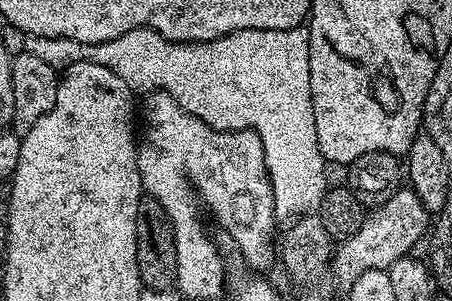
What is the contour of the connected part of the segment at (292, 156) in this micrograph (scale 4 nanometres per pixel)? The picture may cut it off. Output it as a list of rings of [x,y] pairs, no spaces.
[[[305,27],[292,30],[236,30],[215,40],[197,44],[179,44],[177,40],[164,38],[155,28],[137,28],[120,34],[120,38],[85,44],[68,38],[44,38],[26,36],[25,51],[48,62],[48,66],[65,70],[76,62],[96,62],[108,66],[116,78],[120,78],[135,94],[149,94],[155,90],[167,92],[188,114],[200,117],[217,132],[245,132],[252,130],[260,138],[266,155],[266,169],[274,195],[274,215],[297,218],[310,214],[321,205],[328,187],[326,181],[327,160],[320,154],[320,142],[316,142],[316,114],[312,114],[312,90],[310,89],[310,33]]]

